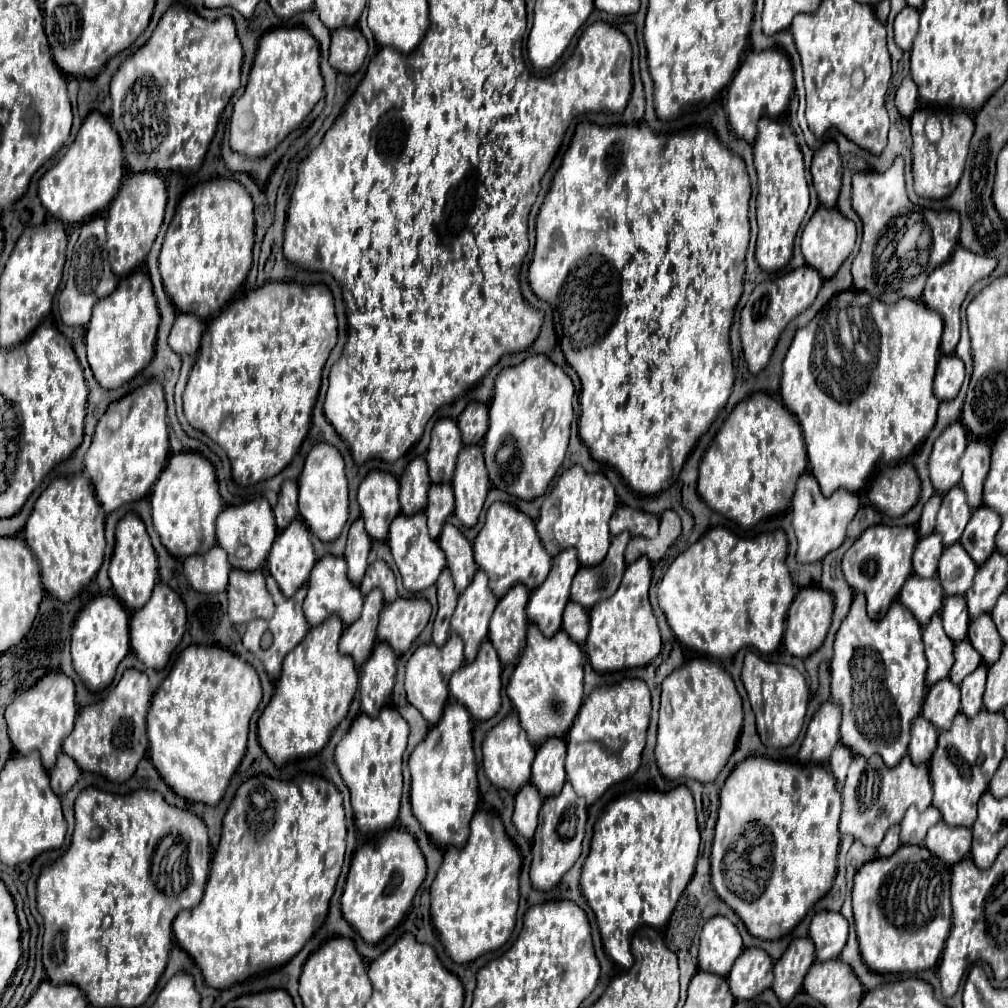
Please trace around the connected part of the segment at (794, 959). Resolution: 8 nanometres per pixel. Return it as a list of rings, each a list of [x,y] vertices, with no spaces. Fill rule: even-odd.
[[[806,937],[806,939],[794,939],[794,941],[788,945],[788,949],[784,951],[784,955],[776,961],[776,965],[774,965],[774,983],[772,983],[772,989],[774,989],[774,993],[778,995],[778,999],[780,999],[782,1005],[788,1005],[790,999],[802,989],[804,975],[808,973],[808,969],[810,969],[810,965],[814,963],[814,959],[816,959],[816,949],[812,947],[812,939]]]

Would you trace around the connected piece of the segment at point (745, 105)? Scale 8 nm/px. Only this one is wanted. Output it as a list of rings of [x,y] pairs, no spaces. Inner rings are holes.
[[[764,49],[760,53],[750,51],[728,87],[726,109],[732,131],[744,141],[752,143],[756,139],[758,119],[778,117],[780,113],[784,113],[792,91],[794,91],[794,73],[790,67],[790,59],[780,49]]]

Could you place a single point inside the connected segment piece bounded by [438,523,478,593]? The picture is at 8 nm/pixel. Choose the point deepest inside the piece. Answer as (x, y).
(458, 551)

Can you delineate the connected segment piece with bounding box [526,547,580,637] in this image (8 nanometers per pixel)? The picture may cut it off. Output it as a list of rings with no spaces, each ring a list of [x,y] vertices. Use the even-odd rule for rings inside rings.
[[[568,547],[560,551],[552,561],[548,579],[536,591],[532,591],[526,613],[530,623],[538,625],[546,637],[552,637],[562,629],[562,613],[570,599],[570,583],[578,567],[580,563],[576,549]]]

